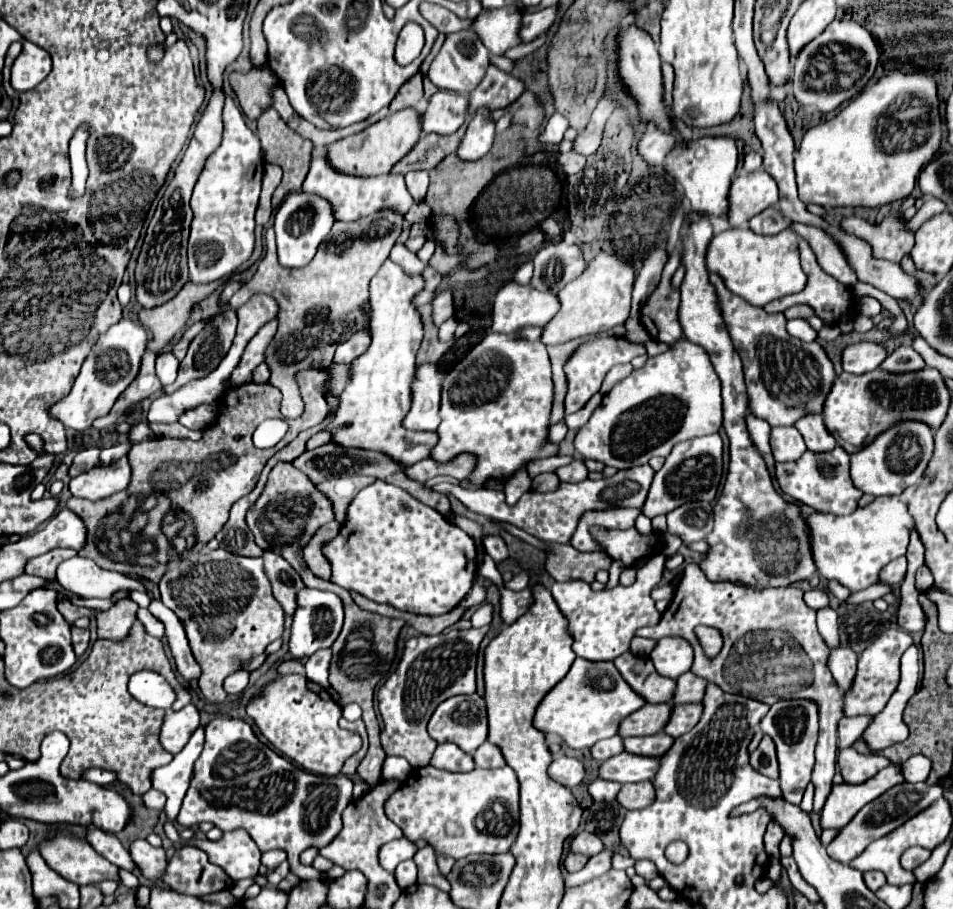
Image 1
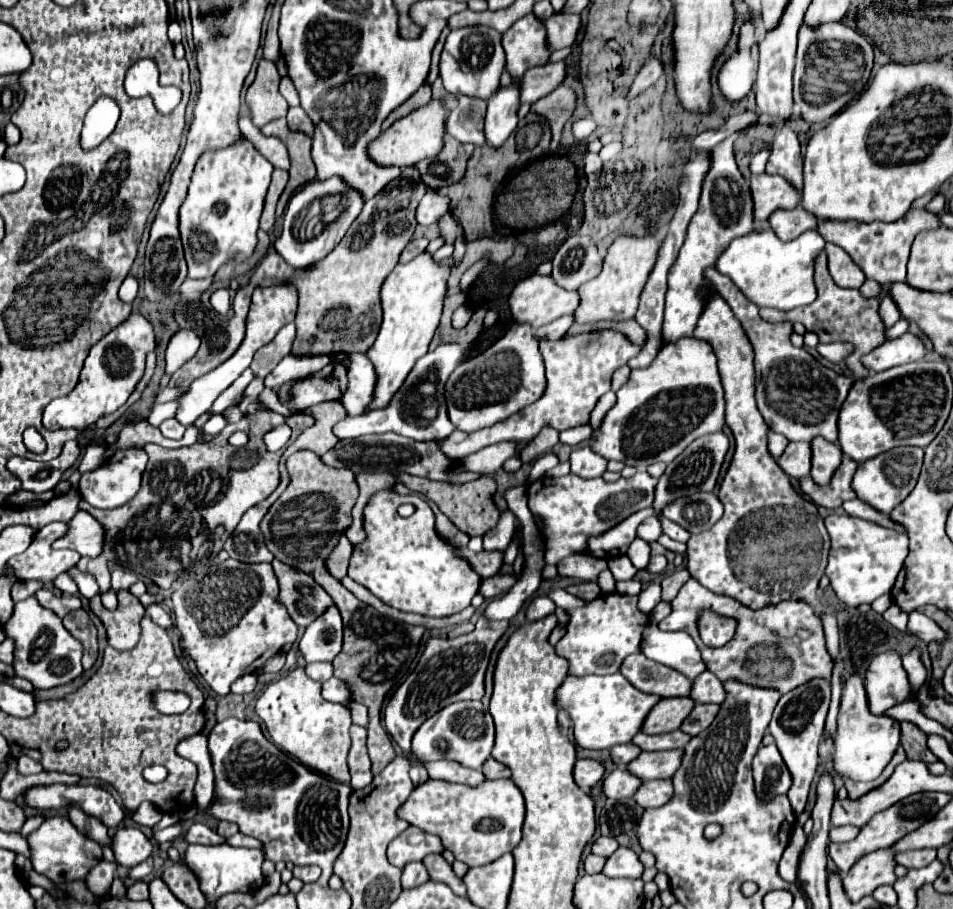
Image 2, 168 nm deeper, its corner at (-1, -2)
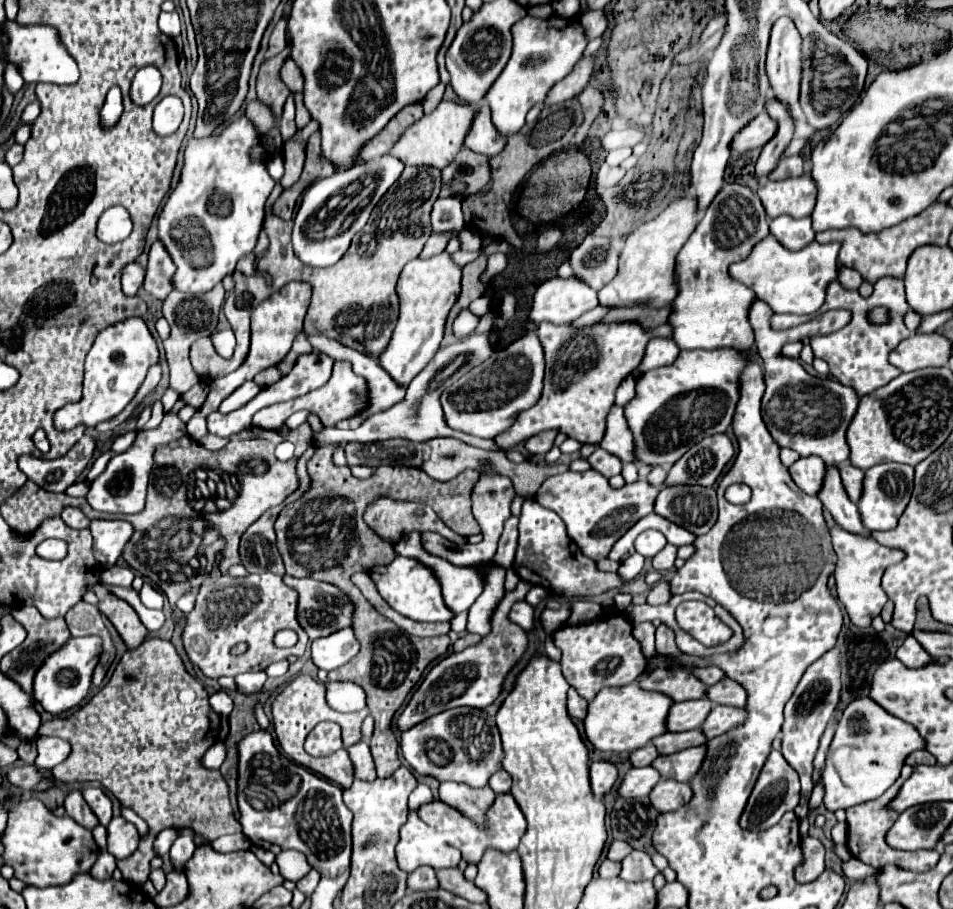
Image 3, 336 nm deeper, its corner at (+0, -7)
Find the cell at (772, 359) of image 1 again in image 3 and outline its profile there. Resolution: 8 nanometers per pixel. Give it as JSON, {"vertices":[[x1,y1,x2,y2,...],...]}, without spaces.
{"vertices":[[754,300,750,308,750,324,756,334,756,348,758,354,764,360,764,382,766,392,762,398,762,418,766,422,766,428,770,430,772,438,782,448,792,448,800,456,820,456,826,466,840,466,848,460,850,448,846,444,846,430,850,426,850,420,854,418,854,412,858,410,858,396,852,388,840,384,838,380,824,380,810,376,796,360,784,358,780,354,782,346,788,340,802,340,804,336,818,336,818,334,832,334,840,328,844,328,850,322,850,312,846,310,830,310,824,314,818,314,810,322,790,328,790,330,774,330,770,328,770,316,772,308,762,302]]}

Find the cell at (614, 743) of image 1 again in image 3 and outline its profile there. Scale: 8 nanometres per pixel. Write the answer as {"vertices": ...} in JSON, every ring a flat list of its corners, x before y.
{"vertices":[[648,744,648,746,632,752,630,760,632,760,632,766,650,766,658,756,660,756,658,750,652,748,652,744]]}

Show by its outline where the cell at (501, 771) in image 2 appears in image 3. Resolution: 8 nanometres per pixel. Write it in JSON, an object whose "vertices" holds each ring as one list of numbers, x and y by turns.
{"vertices":[[500,770,496,772,492,778,490,778,490,788,496,792,496,794,504,794,504,792,510,792,510,786,512,786,512,778,506,770]]}

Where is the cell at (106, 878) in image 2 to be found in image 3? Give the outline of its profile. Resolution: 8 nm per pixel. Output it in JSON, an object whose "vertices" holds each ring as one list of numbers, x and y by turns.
{"vertices":[[104,850,104,852,100,852,98,860,94,862,90,874,98,880,106,880,106,878,112,878,114,870,116,870,116,860,114,860,114,856,110,856,110,852]]}

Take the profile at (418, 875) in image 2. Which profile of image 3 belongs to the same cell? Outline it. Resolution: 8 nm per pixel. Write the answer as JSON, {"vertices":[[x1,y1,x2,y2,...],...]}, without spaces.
{"vertices":[[420,866,416,868,410,876,408,876,408,890,416,892,416,890,434,890,438,888,438,878,436,878,436,870,430,866]]}

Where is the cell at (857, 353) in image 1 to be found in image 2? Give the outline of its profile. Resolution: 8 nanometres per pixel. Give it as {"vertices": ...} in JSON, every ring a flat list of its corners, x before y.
{"vertices":[[905,333,897,339,885,341,883,345,875,347,875,351,867,353,861,363,869,371,885,371,887,367,919,361,919,359,923,359,925,353,927,353,927,349,921,343,921,339,917,335]]}

